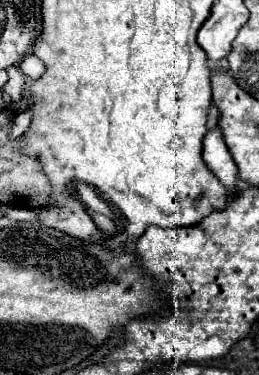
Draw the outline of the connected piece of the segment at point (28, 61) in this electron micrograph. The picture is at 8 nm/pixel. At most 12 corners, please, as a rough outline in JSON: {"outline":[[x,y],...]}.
{"outline":[[24,55],[20,69],[38,79],[44,73],[44,63],[36,55]]}

